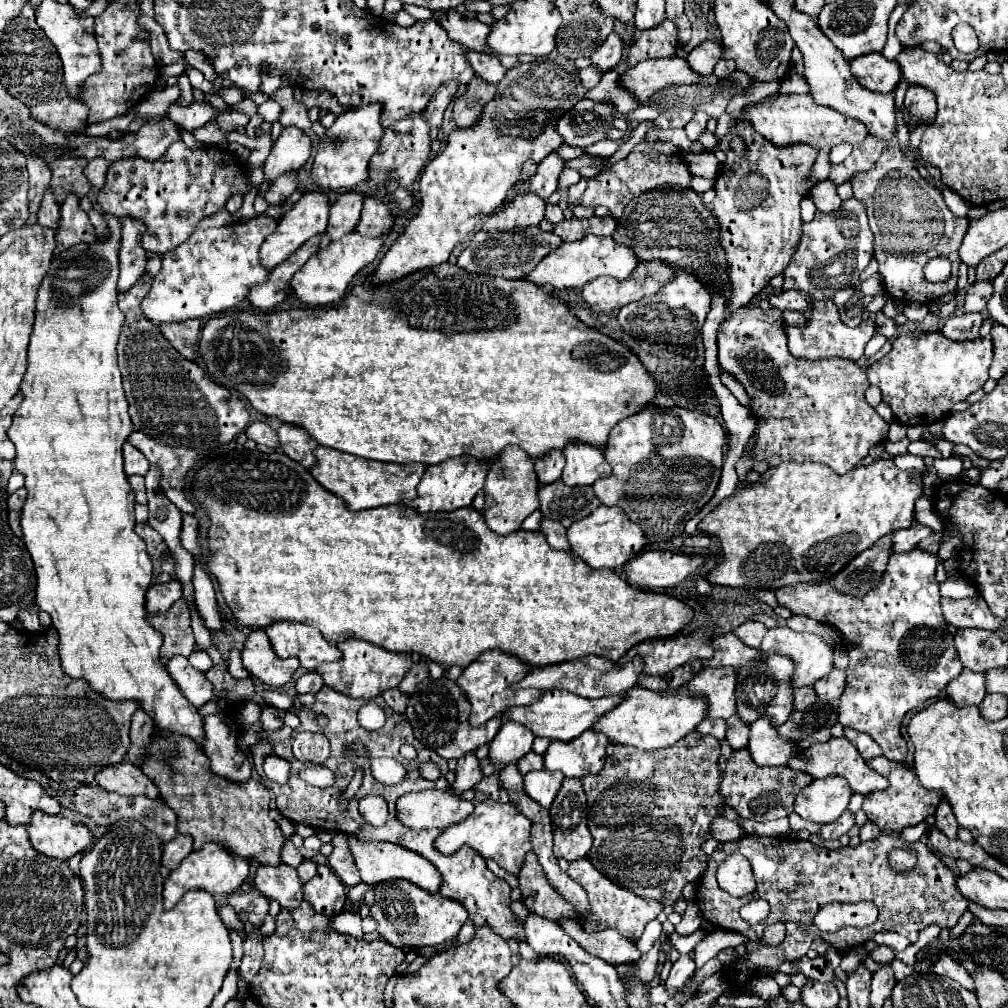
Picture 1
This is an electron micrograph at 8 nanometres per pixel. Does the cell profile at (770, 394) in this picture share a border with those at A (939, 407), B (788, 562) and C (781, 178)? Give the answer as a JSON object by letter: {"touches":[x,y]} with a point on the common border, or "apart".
{"A":{"touches":[867,377]},"B":{"touches":[815,462]},"C":{"touches":[738,308]}}

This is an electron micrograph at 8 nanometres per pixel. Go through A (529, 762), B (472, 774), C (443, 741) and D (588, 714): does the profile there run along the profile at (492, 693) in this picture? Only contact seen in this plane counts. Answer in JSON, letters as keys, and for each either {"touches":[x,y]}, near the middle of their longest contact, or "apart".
{"A":"apart","B":"apart","C":{"touches":[469,708]},"D":{"touches":[522,705]}}

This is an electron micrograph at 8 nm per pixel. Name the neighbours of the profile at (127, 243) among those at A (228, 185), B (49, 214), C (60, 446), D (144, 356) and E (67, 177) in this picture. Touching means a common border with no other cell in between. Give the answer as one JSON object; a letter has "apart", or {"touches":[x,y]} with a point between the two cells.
{"A":{"touches":[142,234]},"B":"apart","C":{"touches":[117,255]},"D":{"touches":[132,284]},"E":"apart"}

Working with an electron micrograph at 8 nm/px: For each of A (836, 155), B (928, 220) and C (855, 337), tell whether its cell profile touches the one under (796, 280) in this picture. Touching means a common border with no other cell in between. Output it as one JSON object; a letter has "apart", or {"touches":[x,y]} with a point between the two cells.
{"A":"apart","B":{"touches":[867,218]},"C":{"touches":[817,301]}}

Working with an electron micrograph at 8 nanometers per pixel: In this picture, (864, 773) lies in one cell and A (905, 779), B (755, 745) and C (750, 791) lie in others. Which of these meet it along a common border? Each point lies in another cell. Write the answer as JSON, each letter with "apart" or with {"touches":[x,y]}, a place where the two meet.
{"A":{"touches":[878,773]},"B":{"touches":[797,756]},"C":{"touches":[802,771]}}

